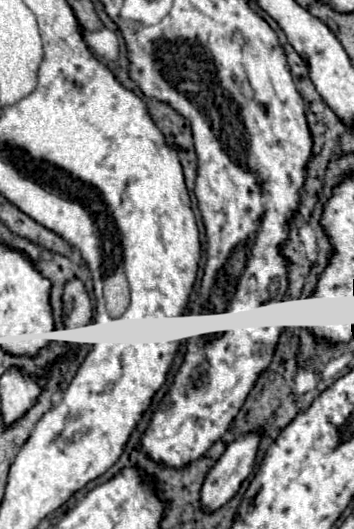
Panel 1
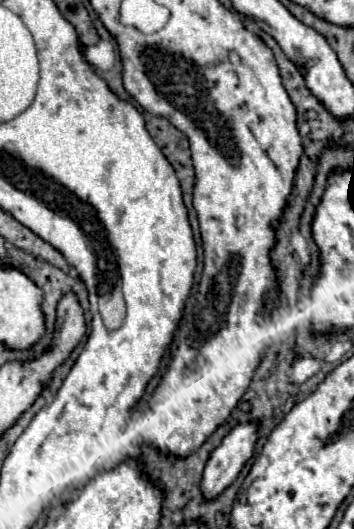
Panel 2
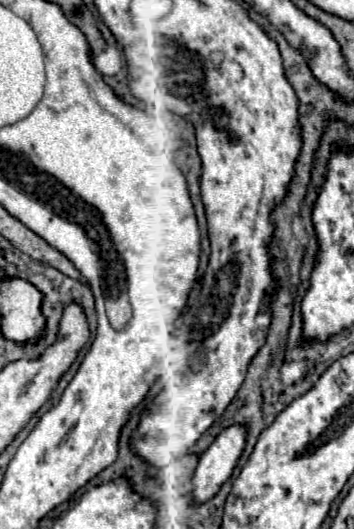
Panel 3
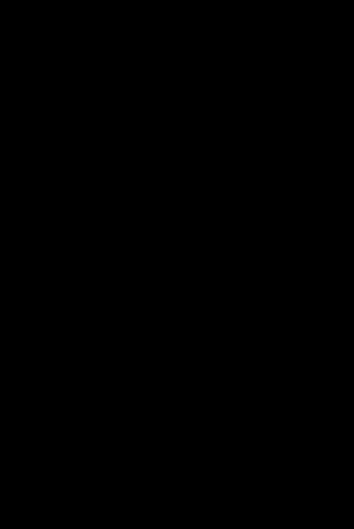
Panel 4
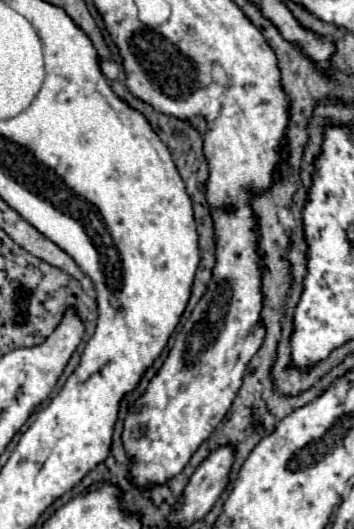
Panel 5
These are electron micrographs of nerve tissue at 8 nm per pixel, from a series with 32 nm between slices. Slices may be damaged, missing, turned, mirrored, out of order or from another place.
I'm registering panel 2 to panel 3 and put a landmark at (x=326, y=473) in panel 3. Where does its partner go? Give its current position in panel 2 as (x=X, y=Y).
(x=331, y=476)

